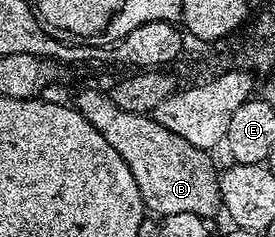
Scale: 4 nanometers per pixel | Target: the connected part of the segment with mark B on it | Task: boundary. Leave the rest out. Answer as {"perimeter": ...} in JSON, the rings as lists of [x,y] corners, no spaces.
{"perimeter":[[[80,90],[74,105],[76,111],[86,116],[86,120],[90,120],[102,136],[106,136],[110,148],[126,160],[130,172],[134,172],[134,184],[138,184],[138,192],[151,213],[153,210],[158,214],[156,216],[165,216],[190,212],[205,220],[212,220],[216,213],[221,213],[220,174],[212,163],[213,155],[209,151],[186,144],[182,136],[174,136],[170,128],[162,128],[162,124],[147,114],[122,112],[105,91],[103,94],[100,90]]]}

